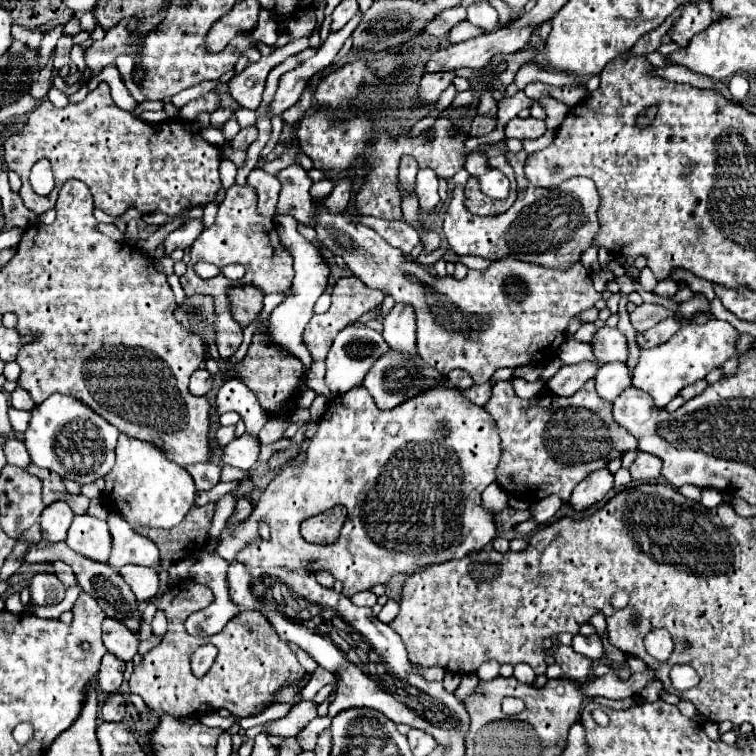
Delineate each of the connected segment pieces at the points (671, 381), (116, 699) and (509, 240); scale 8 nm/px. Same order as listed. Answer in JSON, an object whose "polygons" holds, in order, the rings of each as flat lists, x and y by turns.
{"polygons":[[[709,319,705,325,687,323,663,345,653,349,641,349,639,361,633,369,633,387,649,393,657,407,665,407,679,391,699,379,703,379,711,369,721,367,729,357,735,357,735,339,739,333,719,319]],[[119,693,109,695,109,699,105,701,105,705,101,707,103,719,105,721,121,721,125,715,125,699]],[[507,151,507,161,515,169,519,183,519,197,515,205,495,217,477,217,463,205,463,187,457,185,451,195,451,203,445,213,445,237,457,255,477,255,489,261,503,257,515,257,519,261,543,265,547,269,567,269,581,261,581,255,593,245,599,231,599,193,595,183,587,177,573,177,555,189,543,189,531,185,523,175,523,161,527,153]]]}

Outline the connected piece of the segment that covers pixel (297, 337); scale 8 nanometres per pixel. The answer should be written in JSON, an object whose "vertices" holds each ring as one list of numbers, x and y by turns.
{"vertices":[[275,215,275,225,279,229,281,243,291,251,291,255,295,259,295,277,293,277,293,285,291,285,291,295,279,307,275,307,275,311,269,317,269,325,271,325,269,335,271,335,271,341,275,345,279,345,281,349,285,349,285,351,293,353,295,357,299,357,303,361,303,365,307,367,299,382,299,389,297,389,297,393,301,393,306,388,307,375,311,369,311,353,303,345,303,329,307,327,307,323,313,317,315,301,327,289,327,279,329,279,331,269,329,269,329,263,323,259,319,247,313,245,311,241,307,241,303,235,299,235,299,231,295,229,295,219,291,215]]}

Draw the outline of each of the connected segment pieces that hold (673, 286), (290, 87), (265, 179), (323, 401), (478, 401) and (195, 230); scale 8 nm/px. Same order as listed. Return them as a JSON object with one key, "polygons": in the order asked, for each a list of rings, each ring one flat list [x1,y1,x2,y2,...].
{"polygons":[[[663,279,663,281,659,281,657,287,653,289,653,293,659,295,659,297,671,297,671,295,675,295,677,291,679,291,679,285,677,285,675,281,671,281,671,279]],[[285,73,285,75,281,77,279,89,277,89,275,99,273,99,271,107,269,107,269,115,271,115,271,117,273,117,273,115,281,115,283,111,287,111,289,107,293,107,293,105,299,101,305,85,299,85,299,83,293,83,293,81,295,81,295,79,293,79,293,73]],[[251,171,247,181,259,193,259,211,263,215,273,215,275,213,277,195,279,195,279,189,281,189,281,181,277,179,277,175,269,175,265,171]],[[317,395,309,408,311,418,318,420,325,413,328,405,329,402,327,402,327,399,324,396]],[[483,383,483,385,473,385,473,387,469,387,469,389,465,389,465,391,461,391,471,403,475,403,475,405,485,405,487,401,489,401,489,397,491,397,491,383]],[[189,219,187,223,183,223,179,229,175,229,173,233,167,235,165,241,165,253,171,255,175,249,189,249,191,243,199,237,199,233,205,229,203,219]]]}

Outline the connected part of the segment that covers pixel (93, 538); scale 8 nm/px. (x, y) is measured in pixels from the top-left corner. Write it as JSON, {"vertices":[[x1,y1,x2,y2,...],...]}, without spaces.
{"vertices":[[83,515,83,517,75,517,71,527,69,527,69,535,67,535,67,545,93,559,93,561,101,561,105,563,111,551,111,533,109,533,109,525]]}

